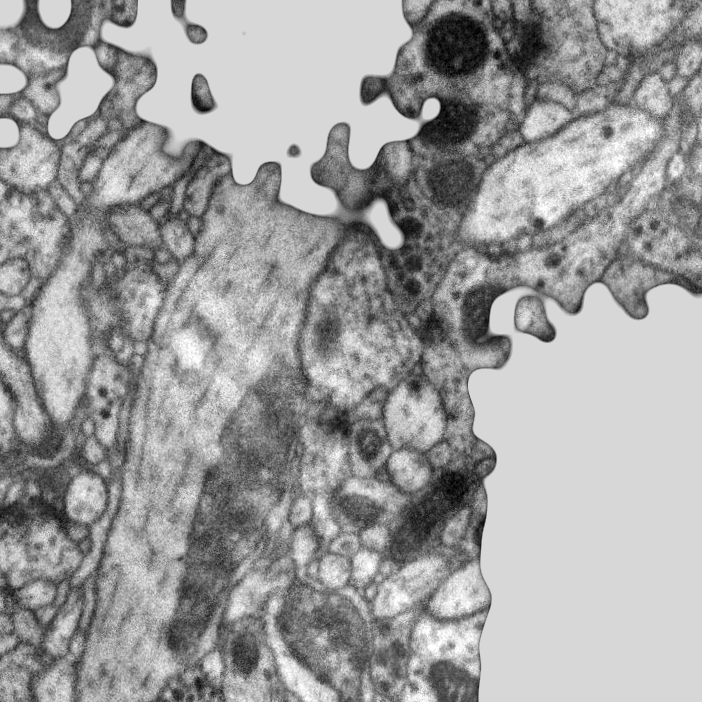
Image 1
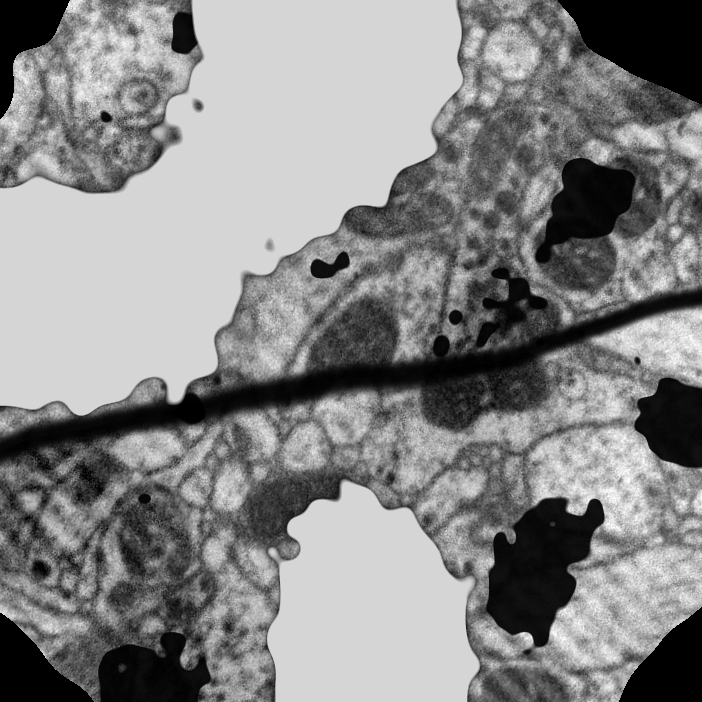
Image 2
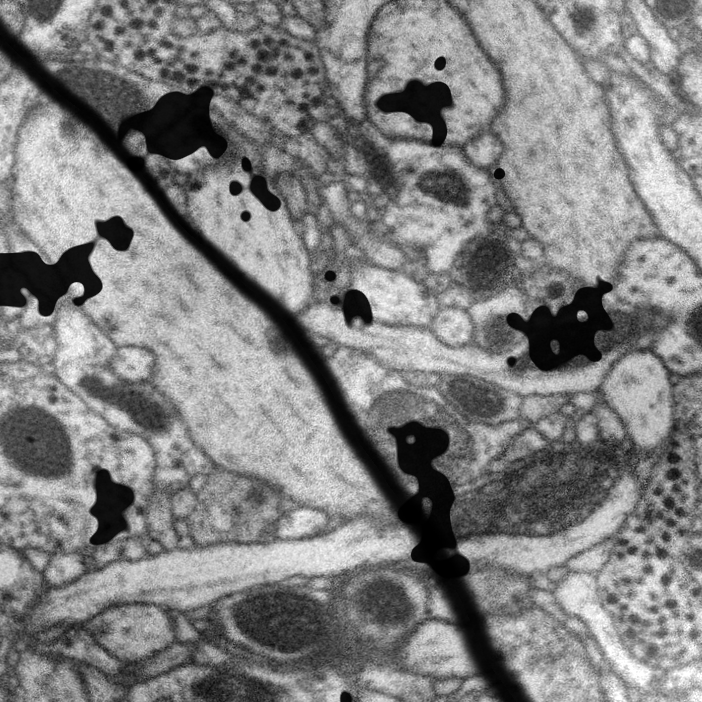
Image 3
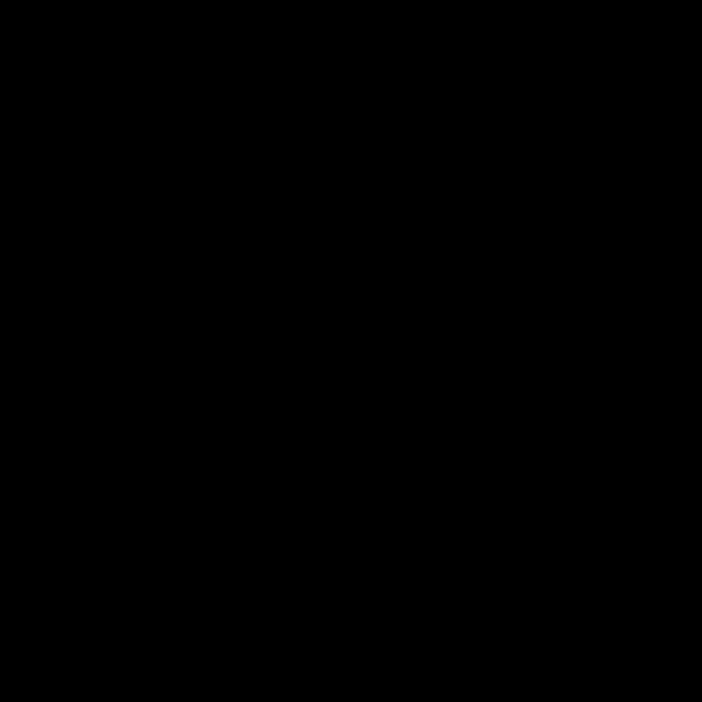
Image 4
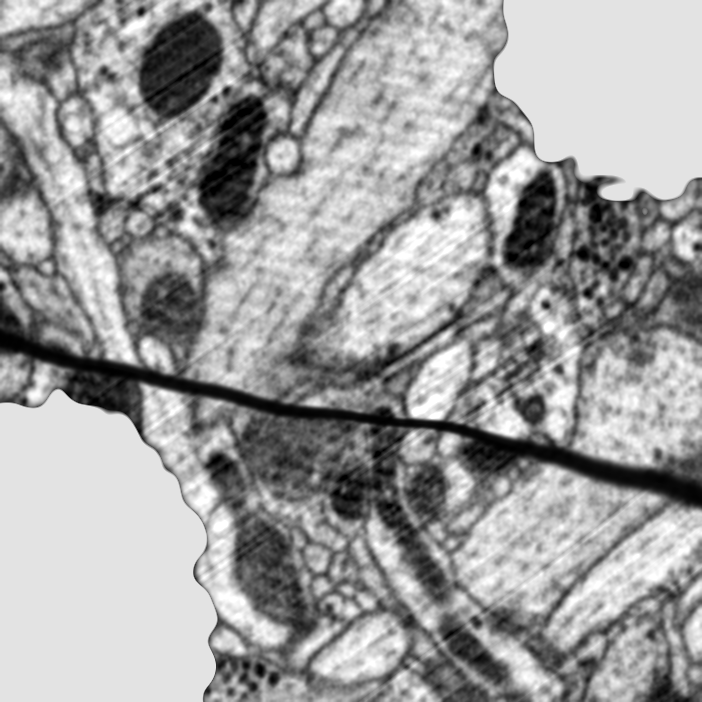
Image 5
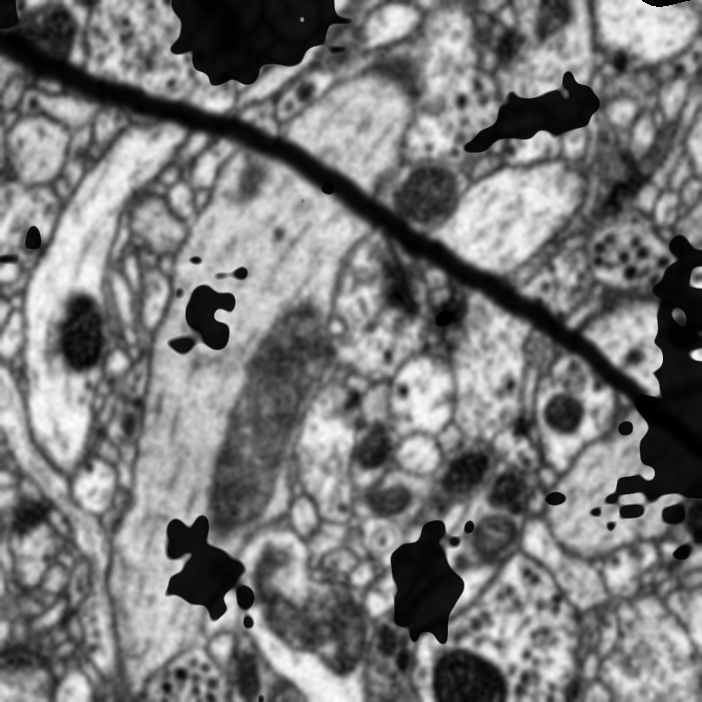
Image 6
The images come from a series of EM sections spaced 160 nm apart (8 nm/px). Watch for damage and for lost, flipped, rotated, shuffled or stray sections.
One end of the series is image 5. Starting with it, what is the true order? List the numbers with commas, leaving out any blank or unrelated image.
5, 3, 6, 1, 2

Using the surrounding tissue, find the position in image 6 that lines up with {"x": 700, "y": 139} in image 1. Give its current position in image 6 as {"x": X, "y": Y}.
{"x": 692, "y": 154}

